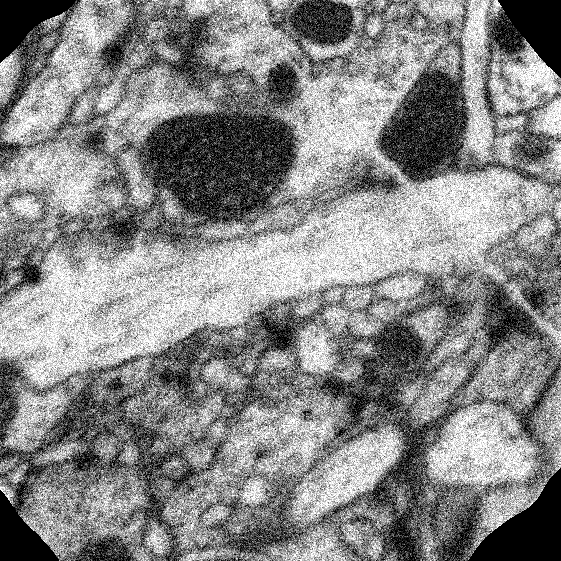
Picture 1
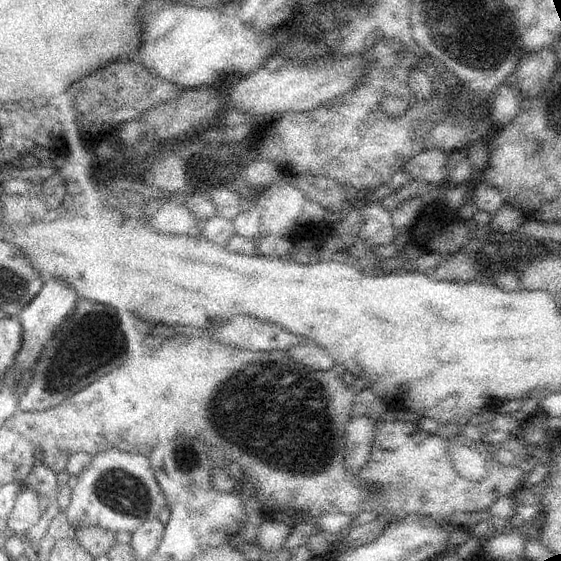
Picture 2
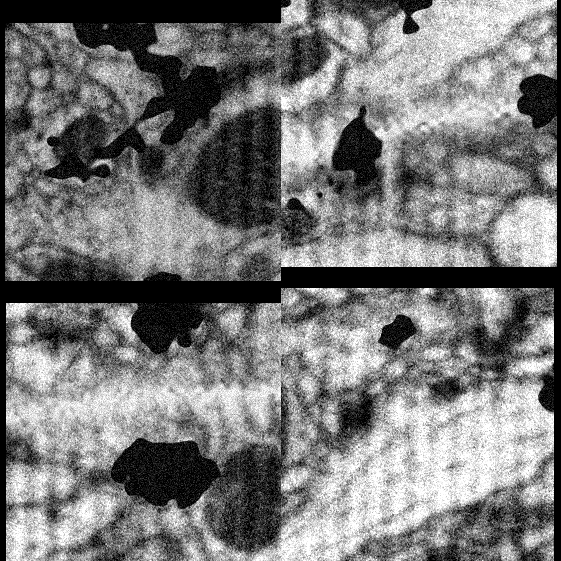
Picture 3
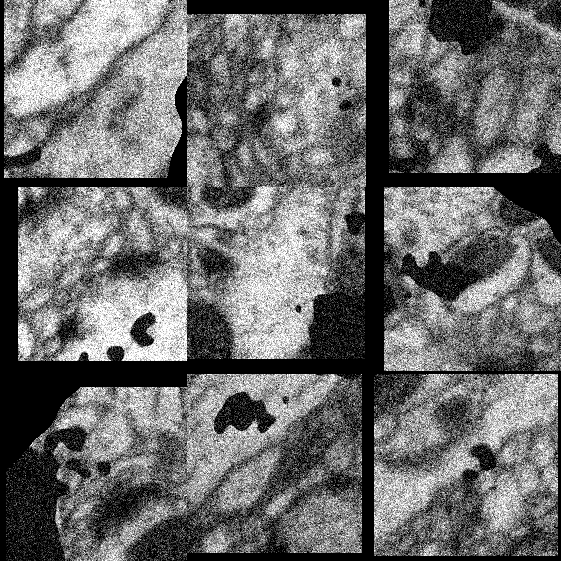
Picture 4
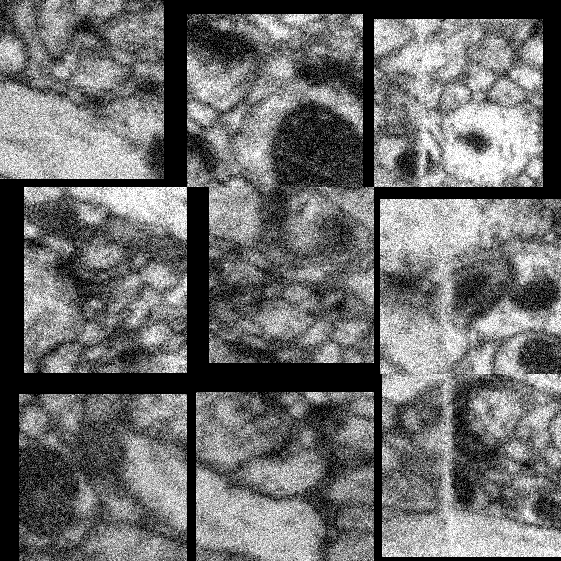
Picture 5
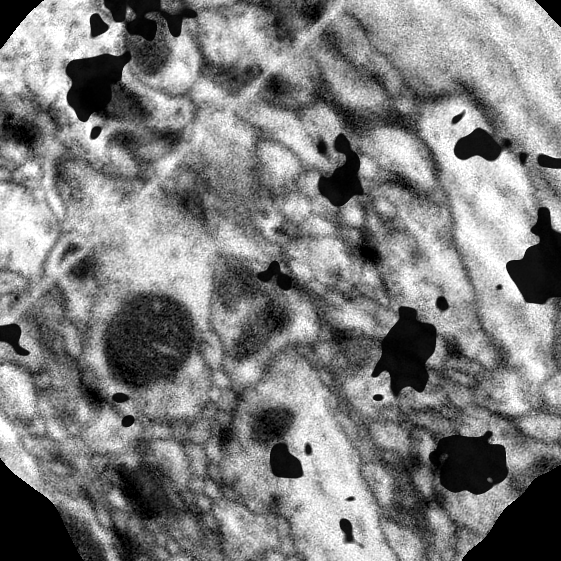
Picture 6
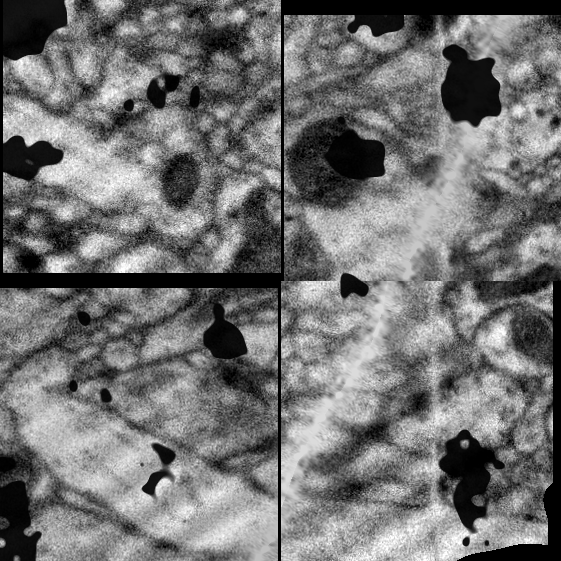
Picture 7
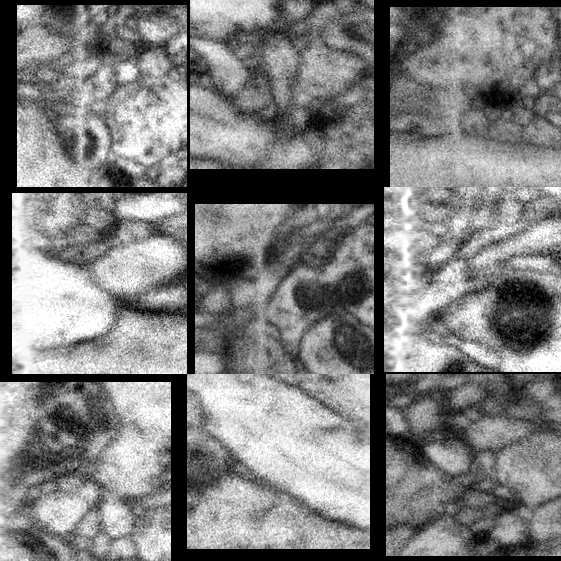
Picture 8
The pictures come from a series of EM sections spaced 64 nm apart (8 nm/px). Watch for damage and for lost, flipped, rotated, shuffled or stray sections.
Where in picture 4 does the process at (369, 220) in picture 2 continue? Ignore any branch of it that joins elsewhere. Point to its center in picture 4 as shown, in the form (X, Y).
(235, 25)

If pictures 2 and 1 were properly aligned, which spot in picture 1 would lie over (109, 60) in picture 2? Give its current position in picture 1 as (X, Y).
(534, 398)

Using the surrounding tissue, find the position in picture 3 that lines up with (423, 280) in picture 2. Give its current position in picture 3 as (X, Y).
(419, 525)

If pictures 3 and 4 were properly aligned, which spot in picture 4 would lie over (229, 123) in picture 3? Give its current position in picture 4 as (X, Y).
(158, 529)

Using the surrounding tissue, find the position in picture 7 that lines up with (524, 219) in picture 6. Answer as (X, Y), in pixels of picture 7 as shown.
(150, 514)

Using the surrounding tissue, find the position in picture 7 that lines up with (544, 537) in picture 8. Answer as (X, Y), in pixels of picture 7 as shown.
(151, 361)

